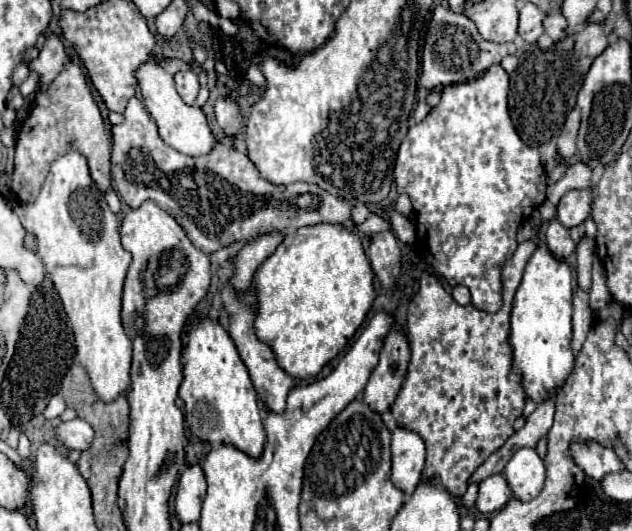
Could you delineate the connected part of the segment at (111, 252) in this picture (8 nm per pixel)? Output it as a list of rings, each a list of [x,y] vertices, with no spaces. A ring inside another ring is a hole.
[[[68,152],[62,158],[58,158],[48,172],[48,178],[42,186],[38,200],[34,200],[34,204],[22,204],[20,214],[22,226],[38,238],[38,256],[42,258],[46,272],[50,274],[54,288],[62,300],[62,306],[68,314],[76,342],[76,358],[84,366],[94,394],[102,402],[114,402],[118,396],[126,396],[130,386],[132,342],[124,334],[120,308],[124,278],[132,262],[132,256],[120,244],[118,218],[110,212],[104,194],[98,188],[94,188],[86,158],[80,152]]]

